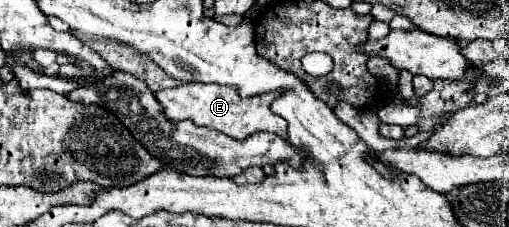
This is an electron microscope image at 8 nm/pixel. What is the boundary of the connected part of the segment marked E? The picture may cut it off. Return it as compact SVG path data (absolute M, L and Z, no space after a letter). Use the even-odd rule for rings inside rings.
M182 84L176 88L168 88L168 90L160 90L156 94L158 102L164 108L164 114L168 120L172 122L180 122L180 120L192 120L196 126L206 126L206 128L214 128L218 132L224 132L236 140L244 140L250 134L256 132L272 132L284 140L288 140L288 132L286 132L286 120L280 118L278 114L272 114L270 110L270 102L272 98L278 98L280 94L276 94L276 90L272 90L272 94L258 94L252 98L240 98L240 94L236 94L234 86L220 86L220 84Z

